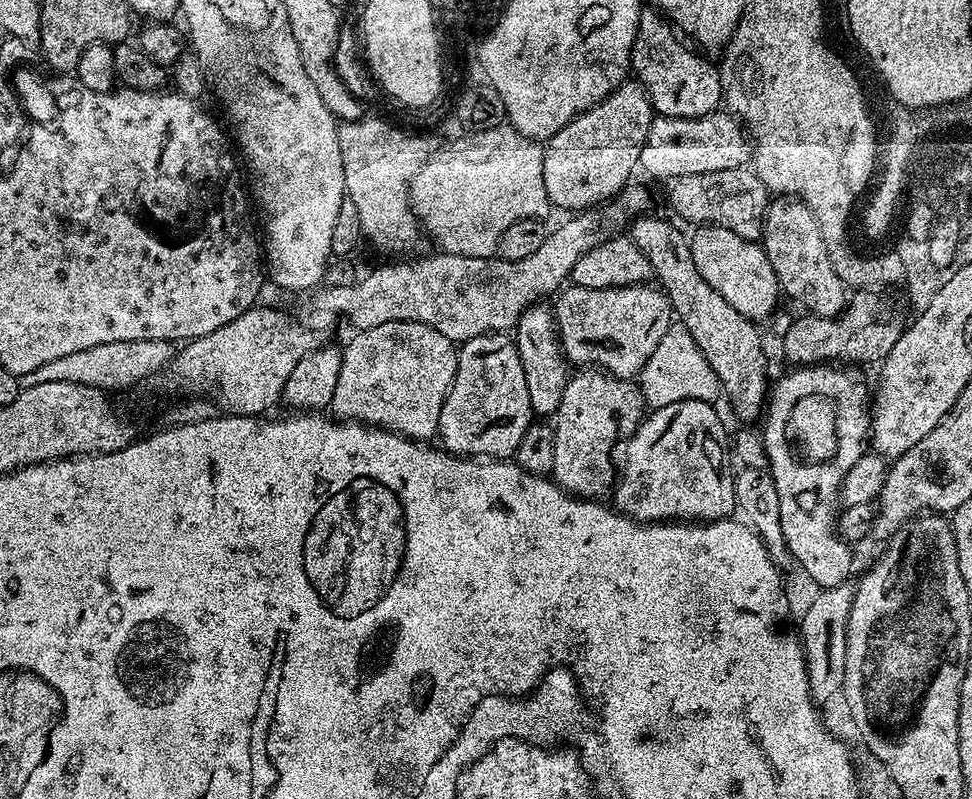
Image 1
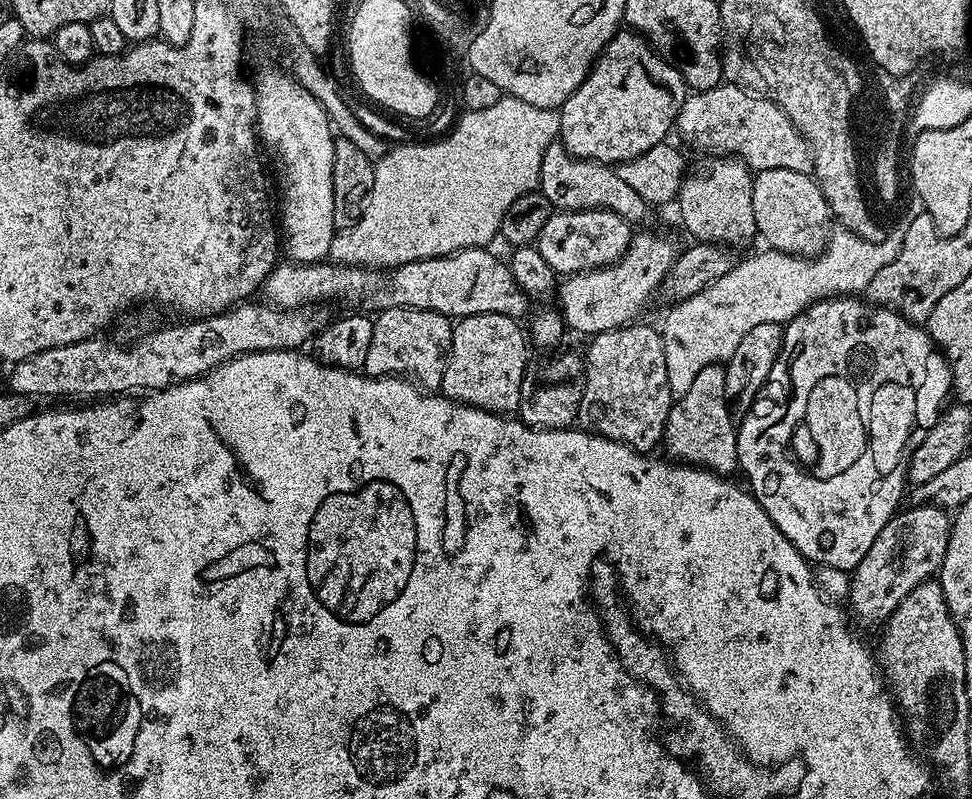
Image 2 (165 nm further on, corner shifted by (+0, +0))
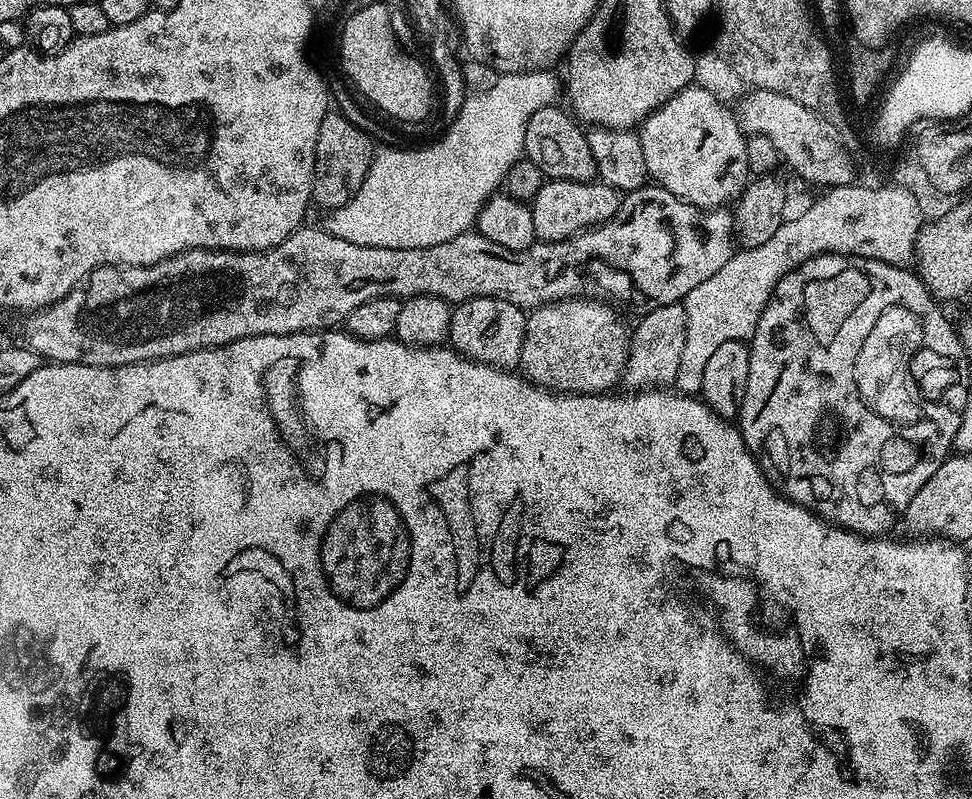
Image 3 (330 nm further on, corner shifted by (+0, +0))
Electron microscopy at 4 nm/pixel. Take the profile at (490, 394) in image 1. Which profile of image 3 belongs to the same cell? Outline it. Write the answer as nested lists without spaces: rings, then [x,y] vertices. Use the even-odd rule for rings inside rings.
[[[479,296],[455,305],[451,311],[446,340],[465,360],[505,370],[515,369],[519,365],[528,321],[525,309],[497,296]]]

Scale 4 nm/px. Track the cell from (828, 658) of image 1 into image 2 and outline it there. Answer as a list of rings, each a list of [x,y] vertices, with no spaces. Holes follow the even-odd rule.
[[[917,504],[897,511],[890,522],[882,526],[882,534],[874,538],[874,546],[866,550],[866,558],[850,573],[852,585],[848,588],[848,604],[853,614],[864,624],[887,621],[914,586],[939,573],[946,558],[951,529],[949,513],[937,505]]]

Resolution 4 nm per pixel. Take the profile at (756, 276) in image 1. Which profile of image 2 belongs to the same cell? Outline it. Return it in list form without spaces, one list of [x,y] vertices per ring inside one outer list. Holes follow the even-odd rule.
[[[708,158],[696,173],[685,175],[684,184],[680,187],[678,205],[680,220],[686,231],[701,244],[719,244],[733,246],[744,244],[747,240],[756,240],[758,233],[754,222],[754,202],[752,201],[753,173],[744,165],[743,160],[735,158]]]

